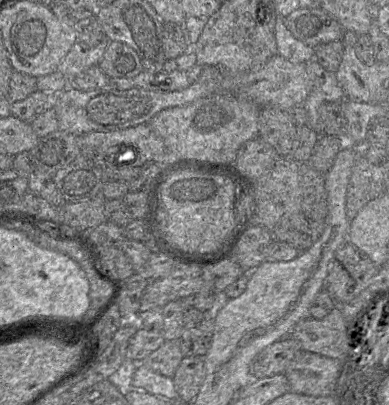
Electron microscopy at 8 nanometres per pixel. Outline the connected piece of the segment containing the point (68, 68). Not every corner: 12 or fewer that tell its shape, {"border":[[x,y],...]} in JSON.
{"border":[[75,42],[57,71],[68,79],[98,65],[109,42]]}

